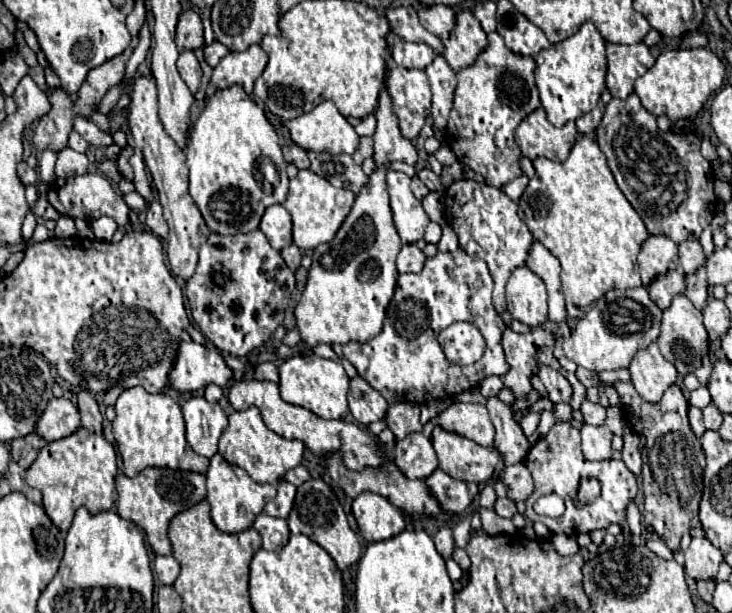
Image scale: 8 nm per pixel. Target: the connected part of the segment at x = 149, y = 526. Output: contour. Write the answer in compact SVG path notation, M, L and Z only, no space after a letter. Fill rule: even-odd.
M144 468L138 476L128 478L124 474L116 476L118 490L118 514L124 520L132 520L146 532L146 540L150 542L156 555L171 555L172 548L168 540L168 522L182 510L192 508L200 500L206 498L204 474L170 470L170 468Z

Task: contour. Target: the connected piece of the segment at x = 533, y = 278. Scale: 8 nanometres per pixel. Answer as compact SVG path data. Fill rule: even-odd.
M528 266L516 268L506 284L506 304L512 318L526 326L540 326L548 316L546 288L540 276Z

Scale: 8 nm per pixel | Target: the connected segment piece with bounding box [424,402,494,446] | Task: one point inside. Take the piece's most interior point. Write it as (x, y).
(469, 420)

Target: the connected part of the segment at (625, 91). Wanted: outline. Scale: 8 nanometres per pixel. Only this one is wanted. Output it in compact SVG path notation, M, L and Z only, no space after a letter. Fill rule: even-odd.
M644 42L622 46L622 44L606 44L608 58L608 74L606 86L614 98L626 100L634 92L636 78L644 76L648 68L654 64L650 48Z

